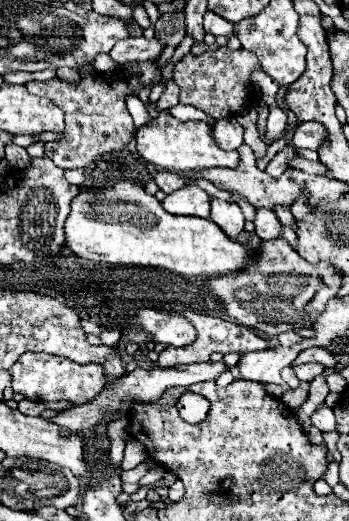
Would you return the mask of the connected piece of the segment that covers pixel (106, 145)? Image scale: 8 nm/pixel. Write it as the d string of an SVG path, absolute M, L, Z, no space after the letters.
M132 62L122 70L110 74L94 74L94 78L82 78L78 84L64 82L60 78L52 78L48 82L26 82L30 94L46 96L58 108L62 108L66 116L66 128L58 144L44 144L44 154L60 168L86 168L88 164L104 158L108 154L124 150L124 146L134 138L136 126L132 122L130 112L126 110L126 96L134 96L130 88L130 78L138 76L140 86L154 86L162 80L162 72L154 62Z

